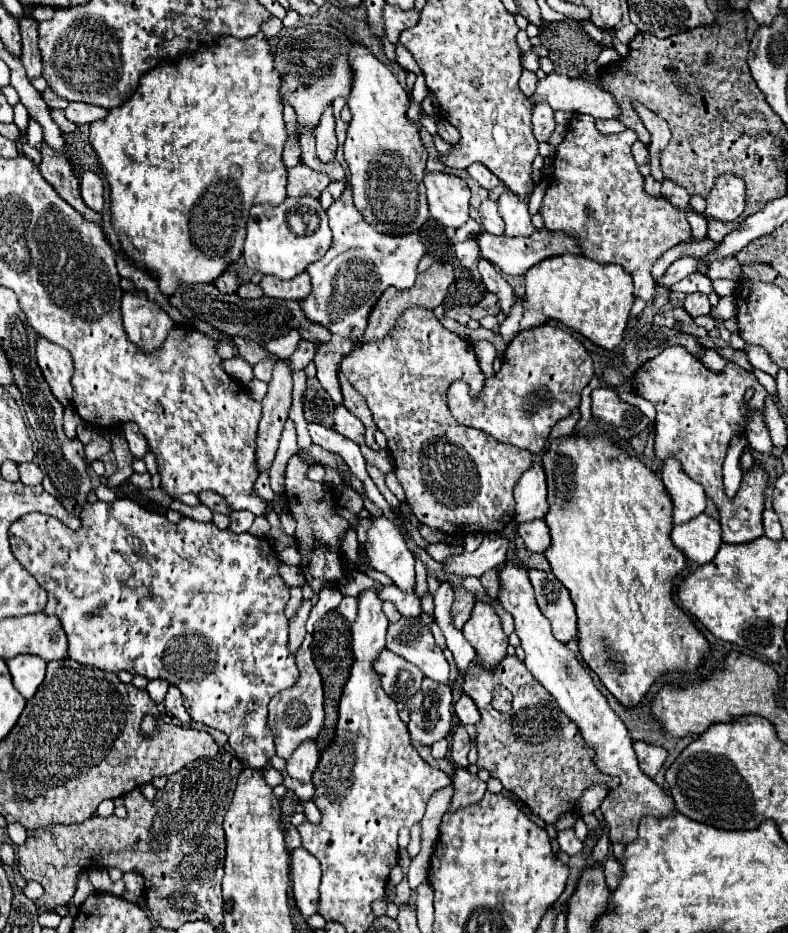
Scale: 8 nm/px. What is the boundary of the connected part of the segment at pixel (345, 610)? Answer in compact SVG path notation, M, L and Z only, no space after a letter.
M344 597L342 599L342 603L340 603L340 607L338 607L338 611L346 617L346 621L348 623L352 623L354 621L354 617L356 617L356 599L354 597Z

